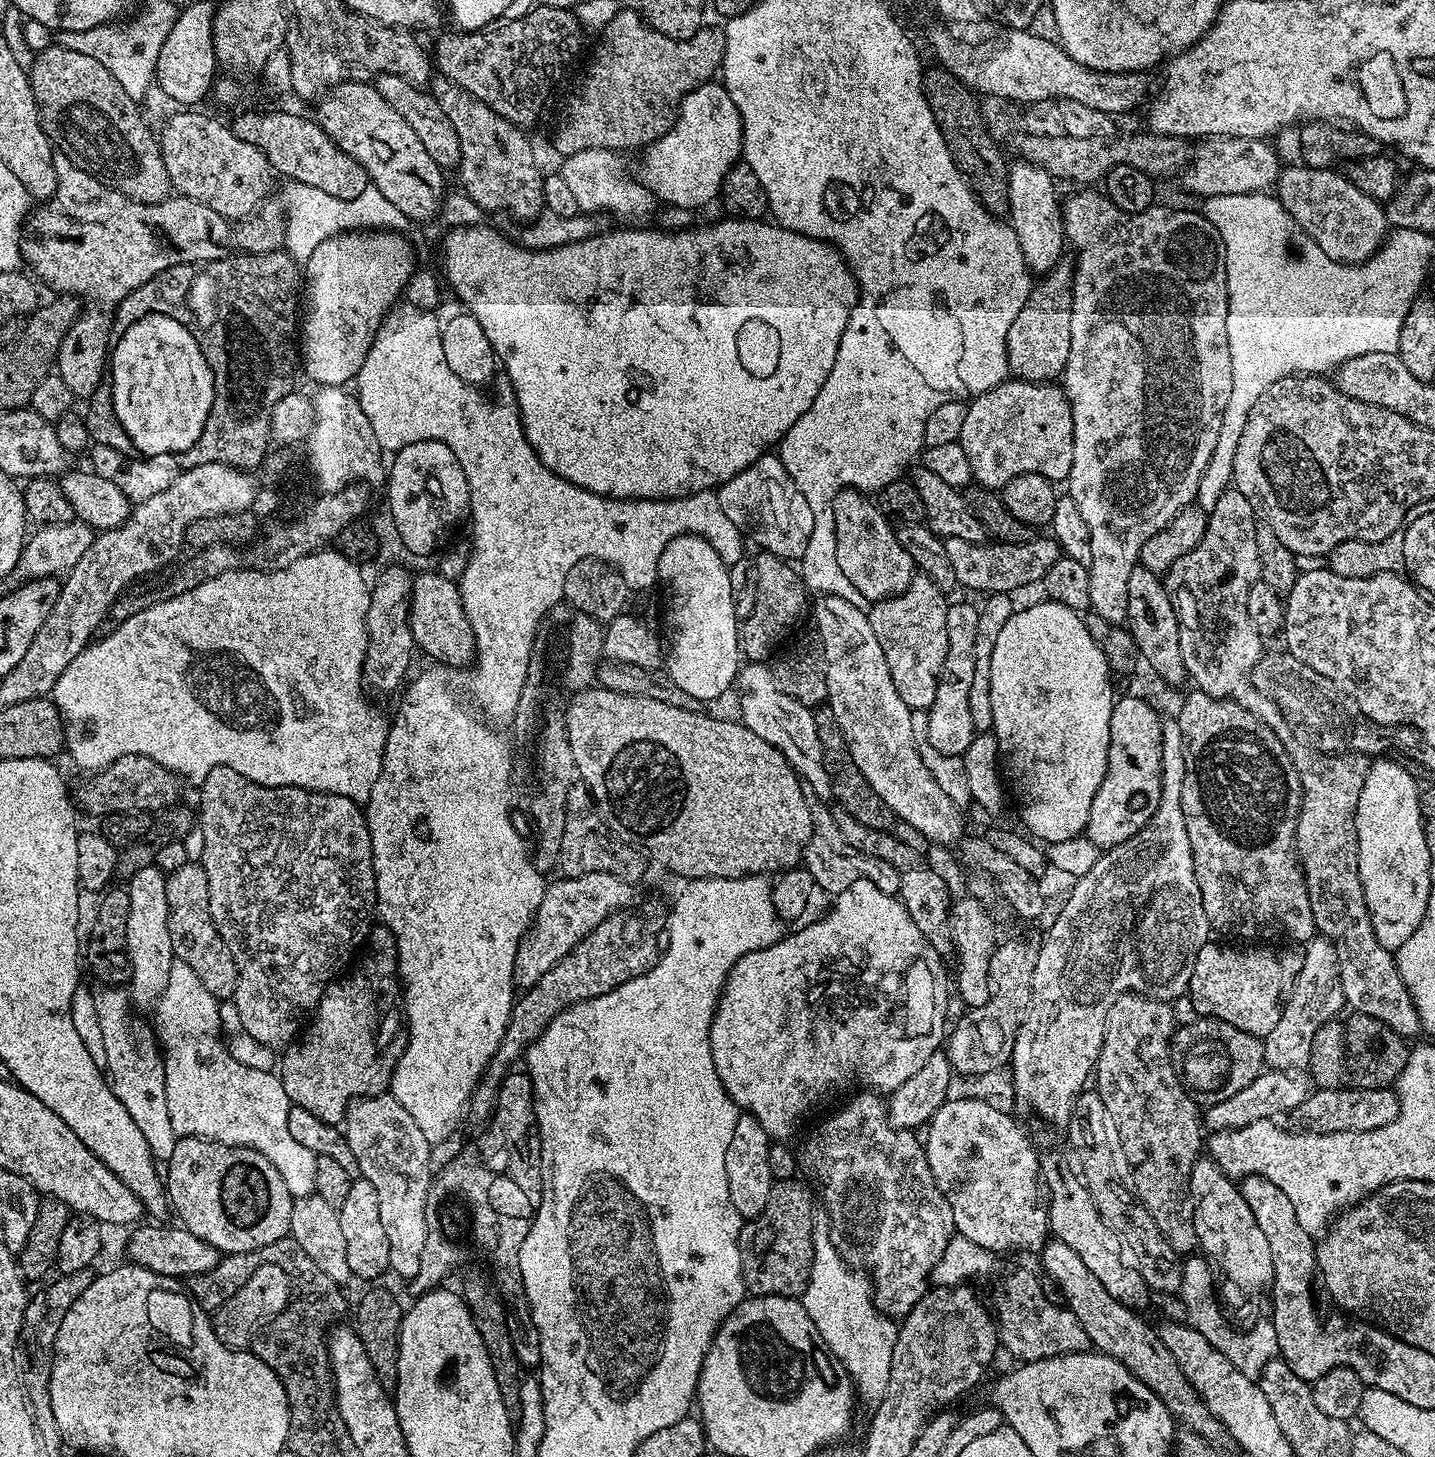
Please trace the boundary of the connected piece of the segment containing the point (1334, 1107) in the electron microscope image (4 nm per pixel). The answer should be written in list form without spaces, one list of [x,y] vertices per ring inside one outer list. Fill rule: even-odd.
[[[1345,1086],[1338,1090],[1316,1088],[1311,1096],[1290,1113],[1297,1129],[1305,1133],[1334,1134],[1335,1132],[1365,1132],[1390,1126],[1400,1113],[1400,1097],[1391,1087],[1358,1088]]]

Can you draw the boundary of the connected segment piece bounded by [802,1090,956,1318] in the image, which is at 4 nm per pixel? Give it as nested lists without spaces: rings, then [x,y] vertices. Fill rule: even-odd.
[[[864,1090],[859,1094],[853,1095],[851,1099],[852,1098],[853,1100],[850,1101],[849,1104],[844,1104],[837,1112],[830,1113],[829,1116],[805,1138],[804,1156],[802,1152],[802,1160],[803,1163],[804,1160],[808,1163],[810,1171],[816,1172],[816,1180],[820,1183],[820,1192],[824,1195],[824,1208],[828,1211],[828,1217],[826,1217],[828,1233],[834,1242],[834,1246],[838,1250],[839,1256],[841,1256],[847,1264],[851,1264],[853,1268],[863,1270],[865,1273],[870,1274],[872,1281],[871,1295],[876,1301],[876,1307],[879,1308],[884,1315],[893,1318],[903,1318],[908,1315],[908,1311],[913,1308],[917,1300],[923,1300],[926,1293],[929,1291],[932,1268],[942,1258],[946,1246],[952,1241],[952,1237],[956,1232],[954,1214],[950,1210],[950,1202],[946,1202],[942,1190],[936,1185],[932,1168],[929,1166],[928,1159],[924,1153],[924,1145],[921,1137],[917,1135],[915,1131],[906,1128],[897,1128],[896,1125],[889,1120],[885,1101],[881,1099],[877,1093],[871,1090]]]

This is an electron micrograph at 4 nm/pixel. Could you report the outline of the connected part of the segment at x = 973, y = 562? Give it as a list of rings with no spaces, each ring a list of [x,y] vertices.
[[[950,538],[944,540],[944,549],[950,558],[950,566],[956,575],[956,583],[962,589],[969,588],[972,592],[991,593],[1015,593],[1015,588],[1024,588],[1027,584],[1039,585],[1043,581],[1044,576],[1050,570],[1050,566],[1054,566],[1054,562],[1058,562],[1062,555],[1059,544],[1051,538],[1034,538],[1030,542],[1022,542],[1021,544],[1001,544],[999,542],[985,542],[975,544],[974,542],[966,542],[966,538]]]

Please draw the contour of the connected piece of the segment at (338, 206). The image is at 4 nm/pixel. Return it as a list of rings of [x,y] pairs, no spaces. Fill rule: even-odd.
[[[289,180],[283,185],[279,203],[284,209],[286,217],[286,238],[284,248],[289,256],[297,262],[307,260],[310,254],[324,240],[332,236],[339,236],[342,232],[353,230],[400,230],[406,221],[402,210],[389,202],[382,194],[382,190],[369,186],[358,194],[358,198],[334,198],[314,186],[306,186],[297,180]]]

